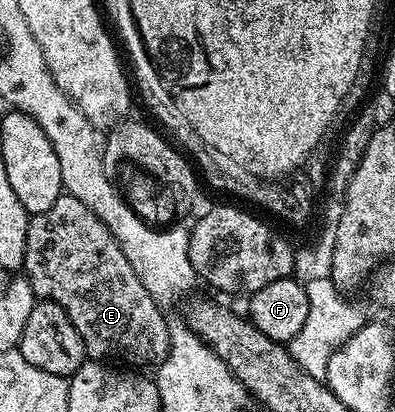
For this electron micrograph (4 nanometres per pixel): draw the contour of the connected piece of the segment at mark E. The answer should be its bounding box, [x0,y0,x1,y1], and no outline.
[25,194,171,366]

